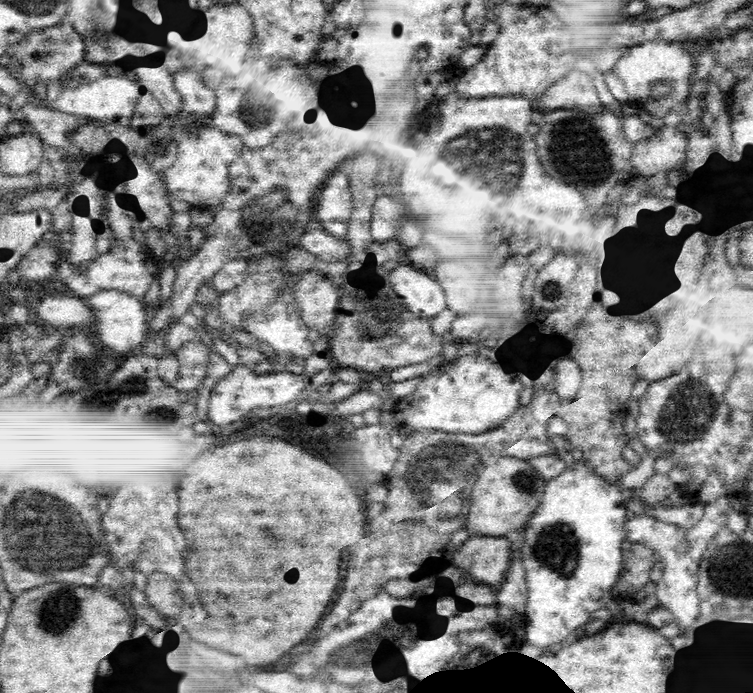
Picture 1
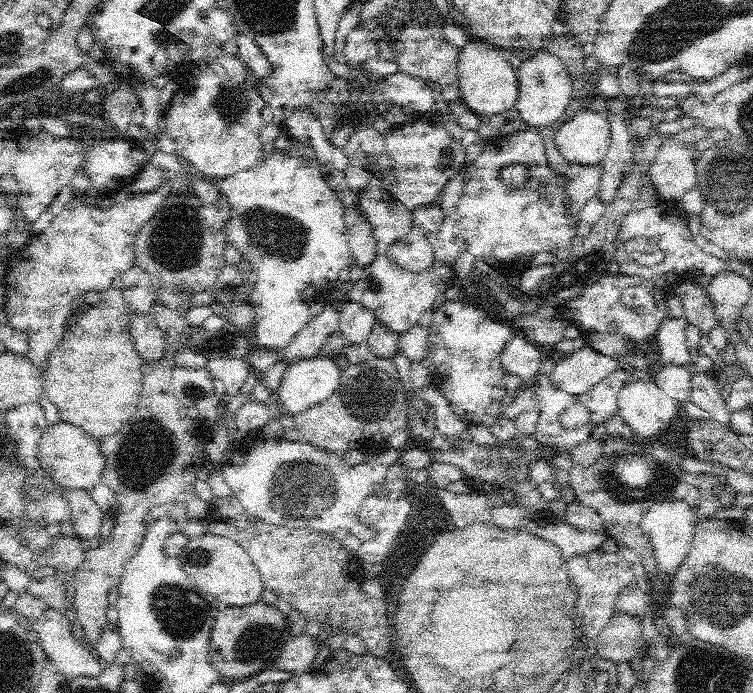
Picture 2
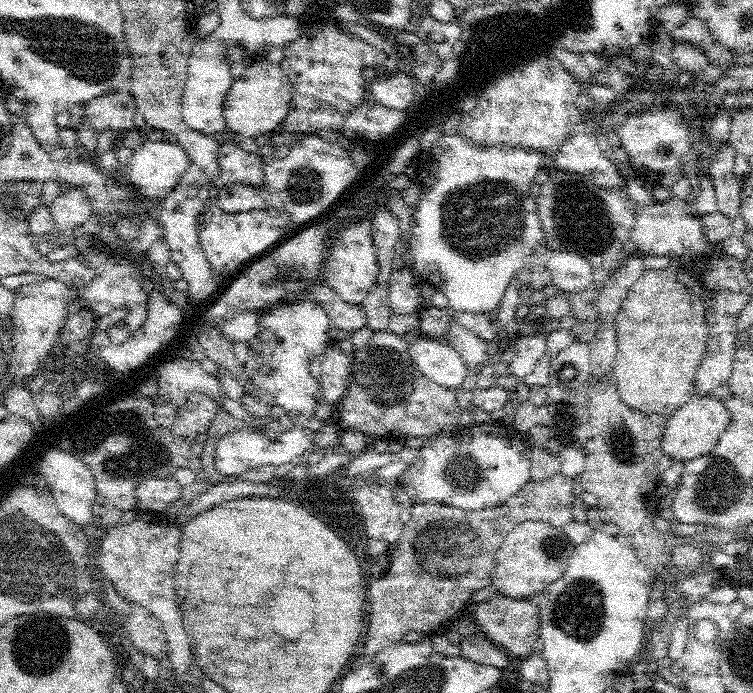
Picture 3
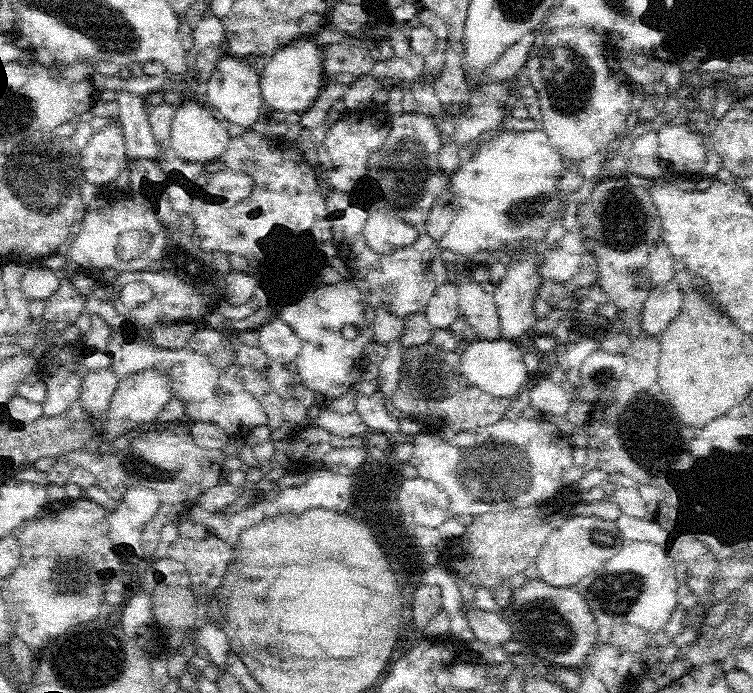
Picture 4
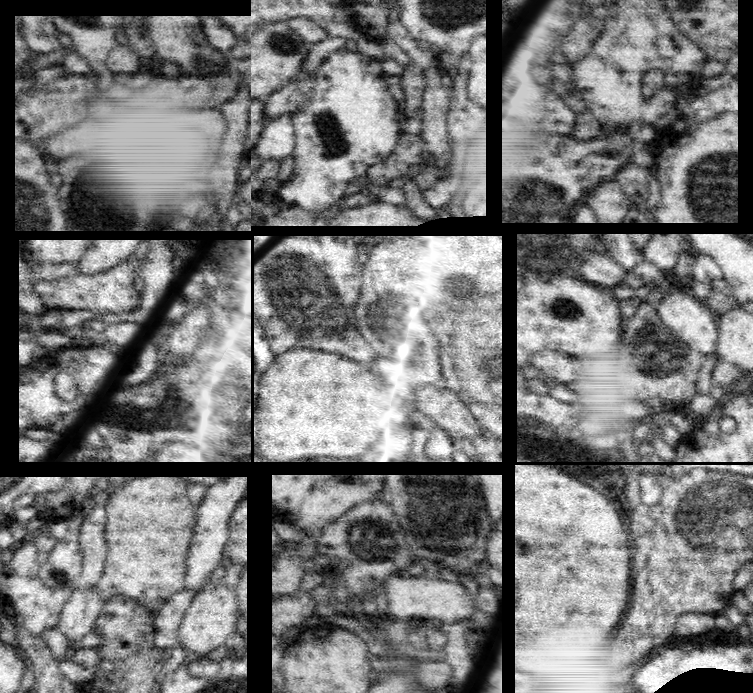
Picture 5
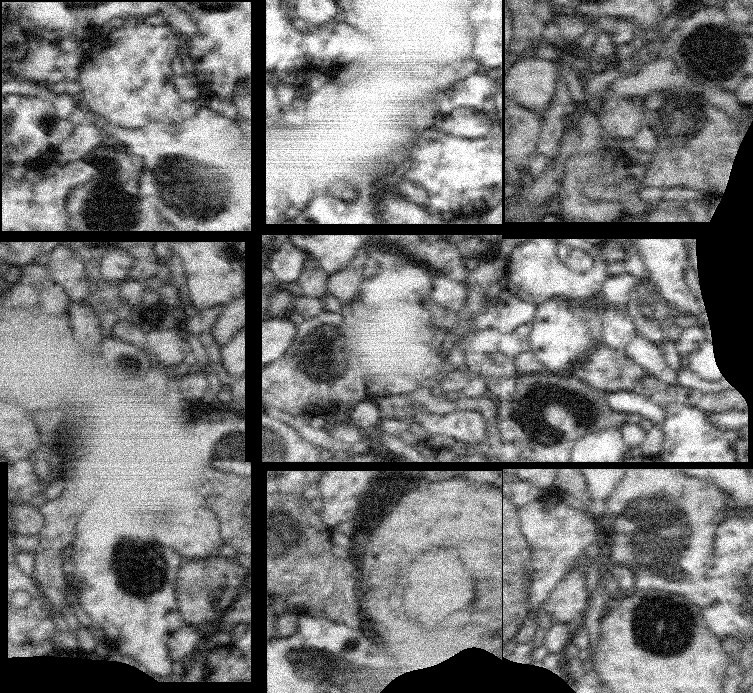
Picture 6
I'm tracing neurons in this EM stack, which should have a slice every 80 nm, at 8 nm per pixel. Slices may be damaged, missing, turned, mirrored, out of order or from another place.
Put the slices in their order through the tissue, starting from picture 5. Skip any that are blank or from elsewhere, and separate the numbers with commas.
5, 1, 3, 6, 2, 4

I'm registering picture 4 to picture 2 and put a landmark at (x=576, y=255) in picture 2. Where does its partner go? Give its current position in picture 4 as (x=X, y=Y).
(x=198, y=252)

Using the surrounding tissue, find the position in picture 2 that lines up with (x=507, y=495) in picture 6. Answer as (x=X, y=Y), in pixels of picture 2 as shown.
(x=559, y=541)

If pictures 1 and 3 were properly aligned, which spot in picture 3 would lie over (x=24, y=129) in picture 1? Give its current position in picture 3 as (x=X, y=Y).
(x=70, y=191)

